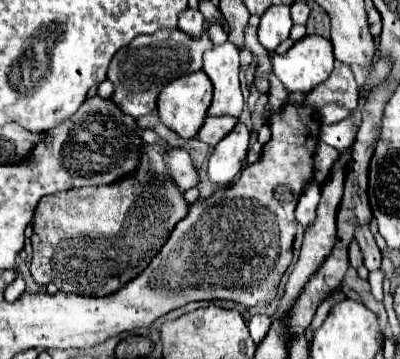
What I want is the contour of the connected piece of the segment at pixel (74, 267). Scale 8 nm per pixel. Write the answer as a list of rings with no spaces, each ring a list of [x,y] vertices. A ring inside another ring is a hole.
[[[143,144],[141,162],[133,176],[121,178],[107,186],[83,186],[69,188],[65,192],[43,196],[35,210],[33,226],[33,260],[31,274],[37,284],[45,286],[53,282],[61,292],[73,292],[81,296],[109,296],[139,276],[149,262],[159,254],[169,234],[179,220],[189,212],[181,190],[171,180],[165,166],[165,144]]]

